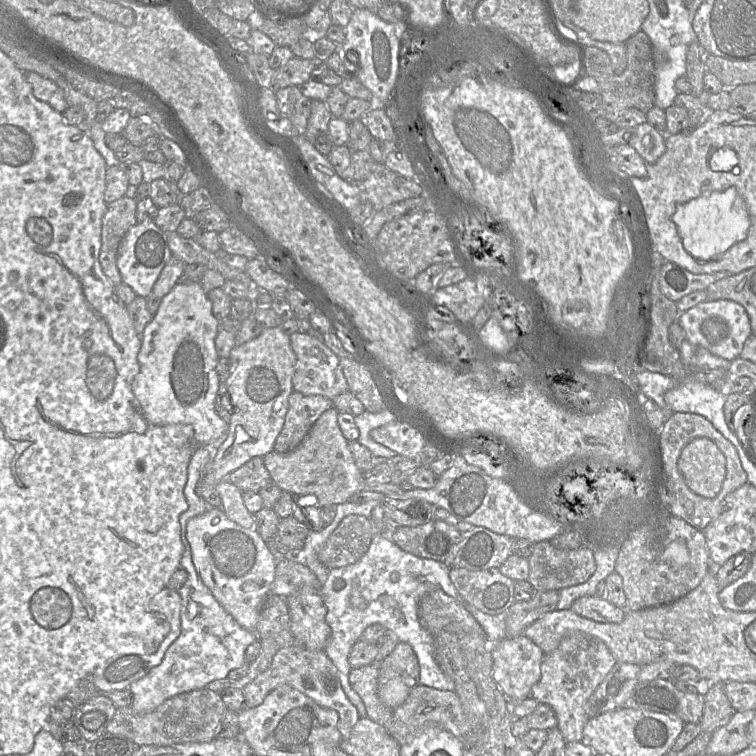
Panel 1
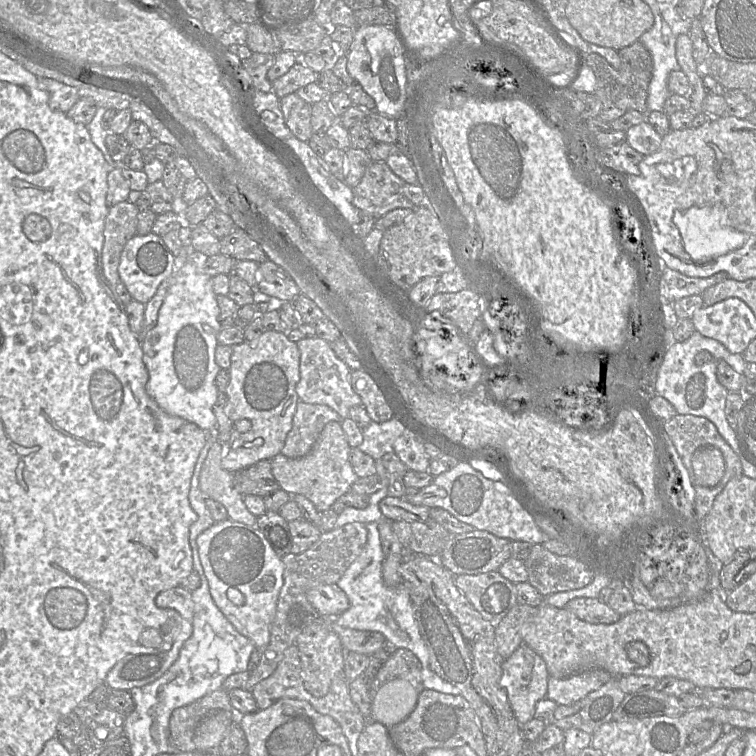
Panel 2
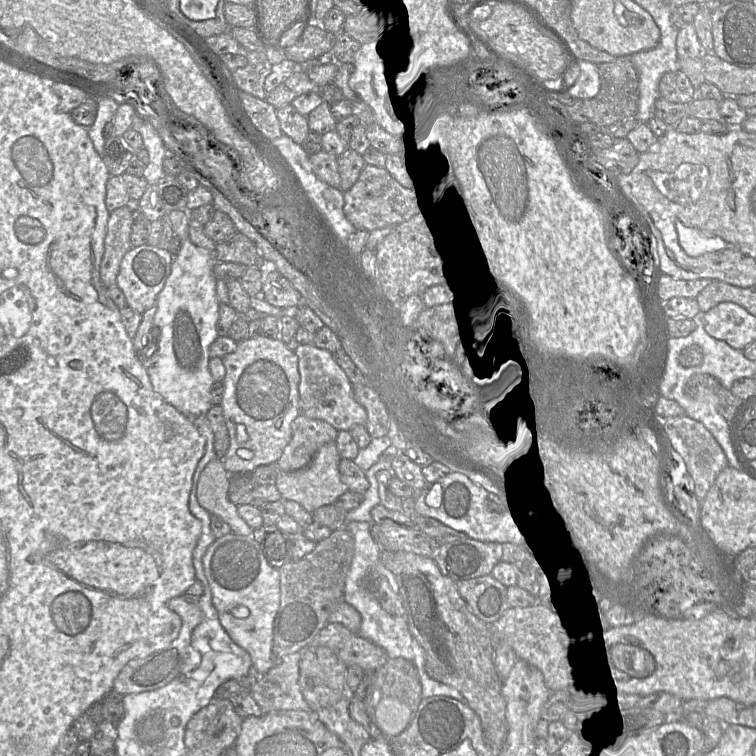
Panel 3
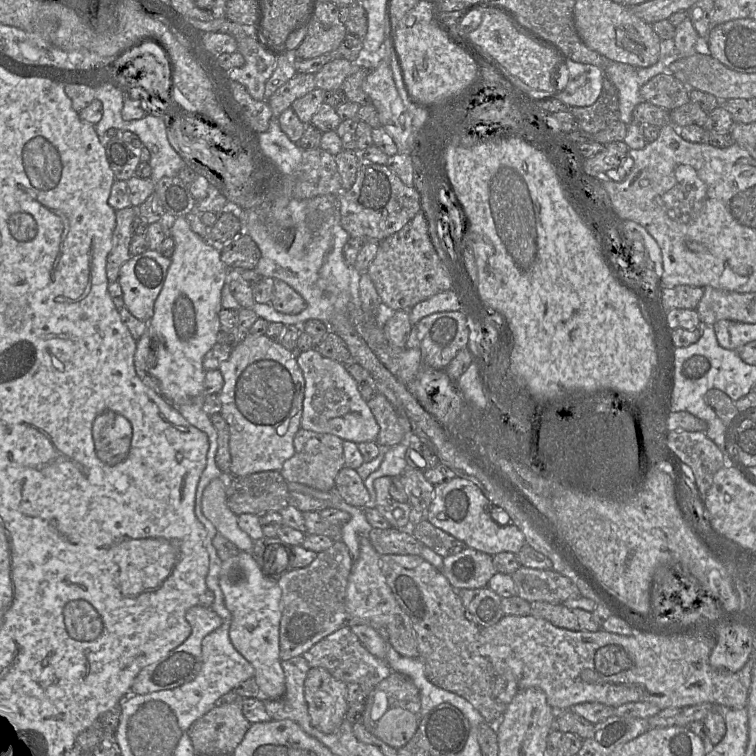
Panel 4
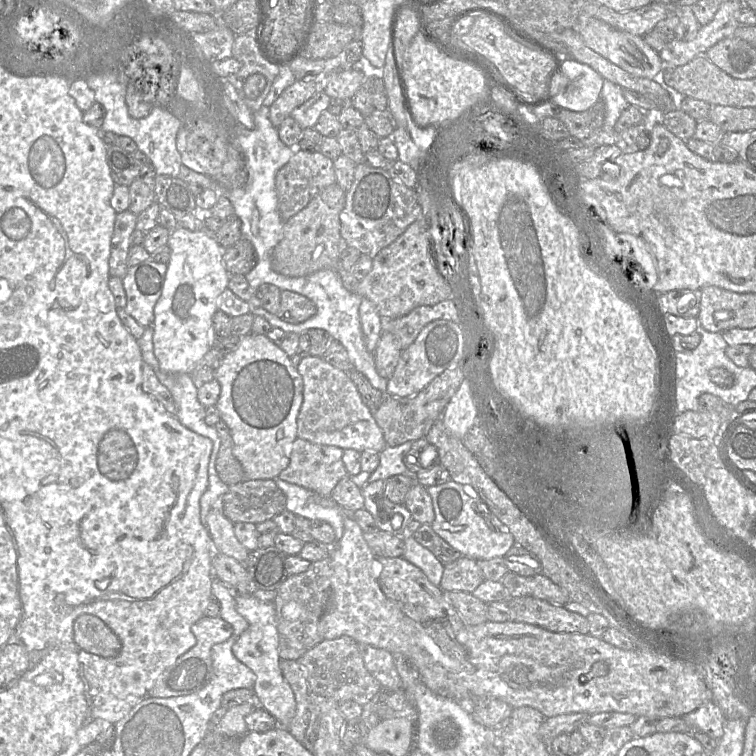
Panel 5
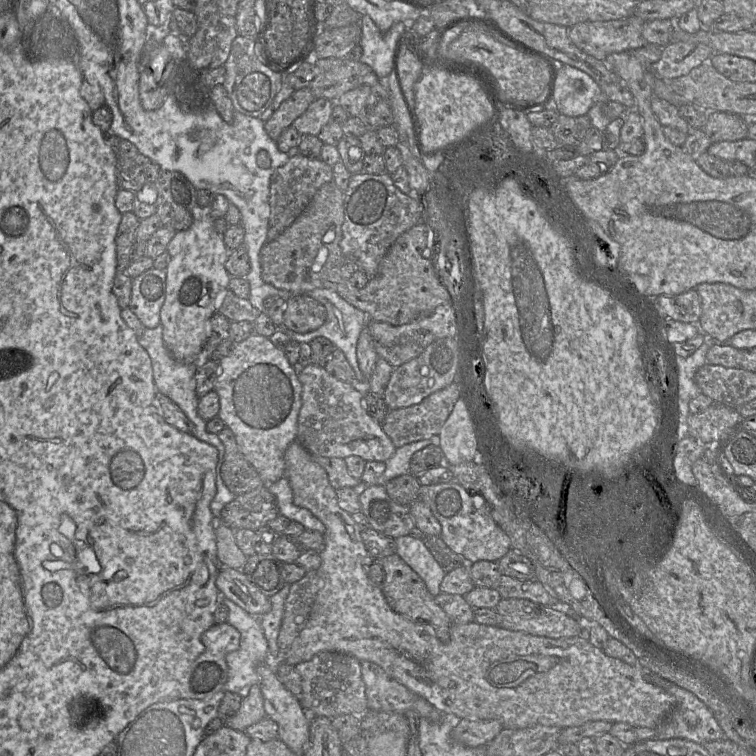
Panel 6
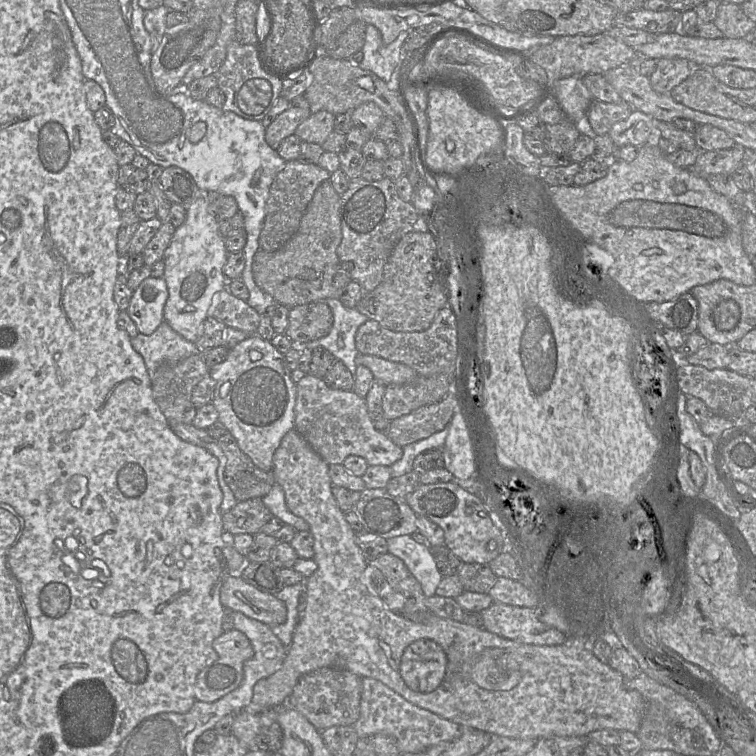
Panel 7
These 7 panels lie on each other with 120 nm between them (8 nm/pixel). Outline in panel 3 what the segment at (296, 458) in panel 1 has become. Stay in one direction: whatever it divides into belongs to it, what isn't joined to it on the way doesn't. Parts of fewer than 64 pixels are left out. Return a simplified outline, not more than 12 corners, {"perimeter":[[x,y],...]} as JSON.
{"perimeter":[[336,441],[319,448],[307,467],[279,470],[282,500],[310,513],[348,490]]}

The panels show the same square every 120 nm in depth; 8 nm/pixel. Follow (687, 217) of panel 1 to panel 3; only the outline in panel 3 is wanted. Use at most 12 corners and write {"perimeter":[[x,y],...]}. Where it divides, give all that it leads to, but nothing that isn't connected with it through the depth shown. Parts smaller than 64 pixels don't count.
{"perimeter":[[676,220],[679,244],[690,257],[720,252],[727,242]]}

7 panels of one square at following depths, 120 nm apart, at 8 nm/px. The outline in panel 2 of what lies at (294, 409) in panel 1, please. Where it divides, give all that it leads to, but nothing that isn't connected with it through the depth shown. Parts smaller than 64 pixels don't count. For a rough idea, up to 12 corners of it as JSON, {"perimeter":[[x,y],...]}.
{"perimeter":[[298,401],[281,454],[300,458],[325,425],[341,423],[330,407]]}

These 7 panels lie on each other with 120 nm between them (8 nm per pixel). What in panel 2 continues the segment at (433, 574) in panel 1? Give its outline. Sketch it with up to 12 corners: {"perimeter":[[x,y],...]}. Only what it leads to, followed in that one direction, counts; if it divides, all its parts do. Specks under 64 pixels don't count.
{"perimeter":[[377,523],[337,582],[342,627],[379,632],[421,662],[424,689],[461,695],[429,667],[409,589],[388,587]]}

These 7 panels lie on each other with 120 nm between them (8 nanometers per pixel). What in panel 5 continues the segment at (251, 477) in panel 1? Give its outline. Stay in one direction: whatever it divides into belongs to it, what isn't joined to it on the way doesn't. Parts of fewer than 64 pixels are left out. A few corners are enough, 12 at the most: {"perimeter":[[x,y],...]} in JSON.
{"perimeter":[[274,479],[228,485],[224,515],[259,524],[286,510]]}

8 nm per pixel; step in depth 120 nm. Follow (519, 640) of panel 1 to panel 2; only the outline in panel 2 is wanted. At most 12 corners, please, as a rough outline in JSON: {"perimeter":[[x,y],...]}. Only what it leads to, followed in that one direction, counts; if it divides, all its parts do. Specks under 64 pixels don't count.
{"perimeter":[[526,644],[502,661],[499,684],[519,725],[546,698],[543,658]]}

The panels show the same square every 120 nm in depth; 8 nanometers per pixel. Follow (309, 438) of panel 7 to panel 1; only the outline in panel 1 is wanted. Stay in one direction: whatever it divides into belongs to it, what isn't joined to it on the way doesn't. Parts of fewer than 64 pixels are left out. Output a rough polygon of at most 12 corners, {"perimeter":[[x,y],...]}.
{"perimeter":[[289,335],[293,390],[329,399],[349,391],[340,358],[321,340]]}

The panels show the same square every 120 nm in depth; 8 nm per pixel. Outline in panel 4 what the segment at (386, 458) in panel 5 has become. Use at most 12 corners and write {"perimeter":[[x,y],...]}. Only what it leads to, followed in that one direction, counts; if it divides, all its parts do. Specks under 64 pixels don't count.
{"perimeter":[[408,440],[391,446],[378,469],[365,480],[375,507],[374,481],[382,476],[401,476],[408,468]]}

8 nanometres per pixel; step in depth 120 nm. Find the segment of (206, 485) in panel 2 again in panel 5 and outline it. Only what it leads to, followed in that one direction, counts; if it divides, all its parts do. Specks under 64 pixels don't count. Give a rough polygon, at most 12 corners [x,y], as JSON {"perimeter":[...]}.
{"perimeter":[[213,503],[207,530],[214,552],[243,563],[249,553],[223,512]]}

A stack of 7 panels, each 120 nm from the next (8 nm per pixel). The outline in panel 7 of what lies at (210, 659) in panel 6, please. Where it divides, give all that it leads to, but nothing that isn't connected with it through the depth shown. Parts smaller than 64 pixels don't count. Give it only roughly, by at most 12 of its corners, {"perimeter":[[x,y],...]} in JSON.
{"perimeter":[[235,628],[217,637],[218,659],[197,676],[195,698],[214,702],[237,689],[254,655]]}

